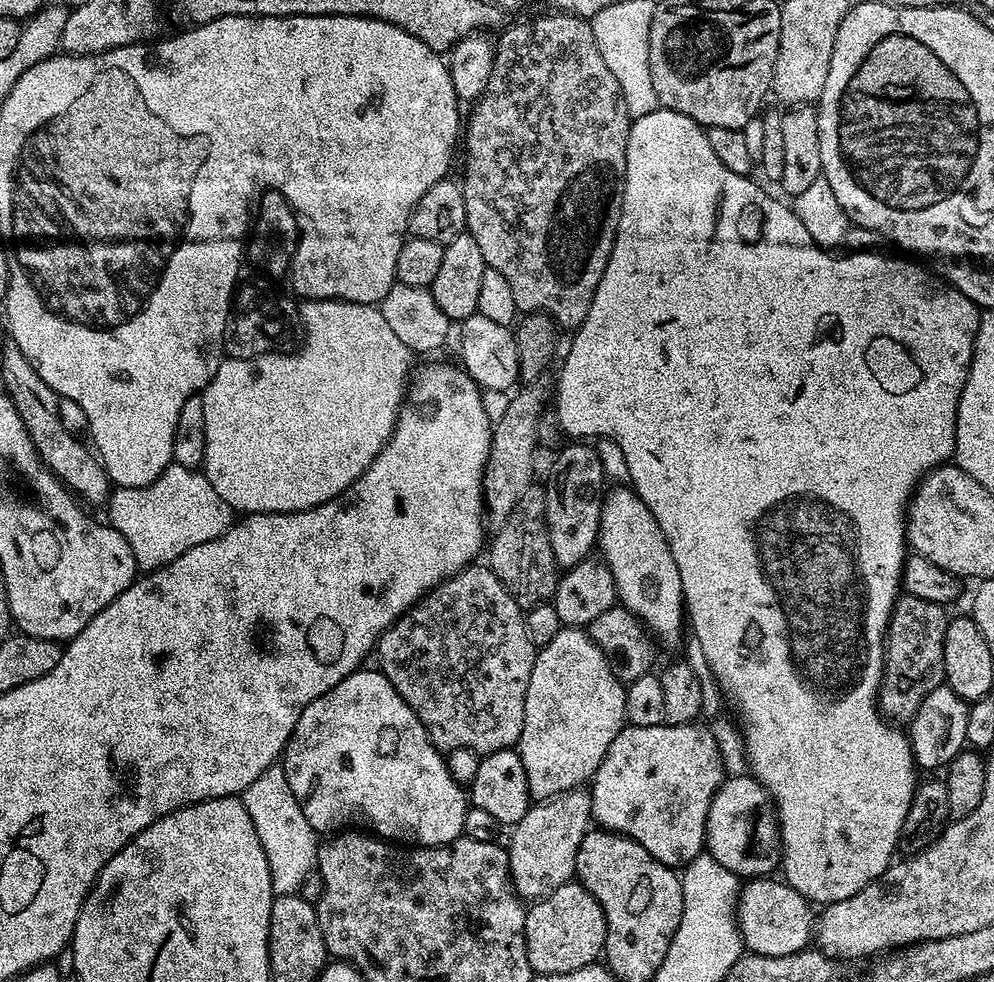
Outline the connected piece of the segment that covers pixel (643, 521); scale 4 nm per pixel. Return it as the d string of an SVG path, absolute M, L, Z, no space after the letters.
M612 486L605 491L600 506L598 552L610 574L614 574L617 601L630 609L661 645L680 644L686 613L678 562L670 554L662 526L631 487Z

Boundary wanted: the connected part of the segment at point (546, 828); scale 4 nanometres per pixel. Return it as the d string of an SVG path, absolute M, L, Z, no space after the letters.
M584 786L571 788L562 794L554 794L549 800L535 801L529 807L528 813L511 829L512 841L507 841L506 844L512 887L521 900L525 902L541 900L543 896L548 896L554 890L558 890L558 886L569 883L575 877L576 855L592 823L592 794Z

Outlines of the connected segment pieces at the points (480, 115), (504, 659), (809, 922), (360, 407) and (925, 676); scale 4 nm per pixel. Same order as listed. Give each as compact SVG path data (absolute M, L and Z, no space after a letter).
M549 11L549 16L536 16L533 20L524 20L521 24L512 24L497 39L492 54L492 73L484 87L480 99L471 105L472 113L466 116L466 131L462 140L468 143L468 161L464 164L464 201L466 202L467 232L482 250L482 258L487 267L498 270L506 282L510 282L510 290L514 294L514 302L521 313L545 312L555 320L561 329L575 330L586 318L590 306L594 302L594 290L598 290L598 282L602 282L602 274L606 270L606 262L610 258L610 250L614 246L614 238L618 230L618 218L622 214L622 198L624 197L624 179L626 178L626 146L630 138L633 117L626 110L626 102L622 98L622 90L618 86L618 78L610 74L606 61L602 58L602 50L598 50L598 42L594 38L594 30L589 21L581 16L571 16L565 12Z
M473 562L468 567L454 574L450 579L444 580L439 586L427 592L418 603L399 616L392 623L377 642L375 650L382 656L382 668L384 676L392 683L394 690L402 694L402 698L412 708L412 715L419 718L430 742L441 754L447 754L458 747L469 748L480 756L488 756L498 750L507 748L516 748L520 742L522 726L524 725L524 711L526 710L526 686L530 686L530 670L534 670L536 653L538 648L532 644L528 636L527 626L525 624L525 613L518 606L518 602L506 590L506 586L497 578L492 569L480 562Z
M752 878L741 887L736 902L736 923L749 953L770 958L802 952L814 940L813 905L780 878Z
M304 300L302 328L306 333L306 339L299 345L300 352L271 352L249 360L221 359L218 374L214 374L212 381L204 387L202 414L206 414L206 442L202 471L210 486L214 486L218 498L222 498L224 504L232 507L233 513L305 512L317 508L319 504L333 503L337 498L343 497L345 490L372 465L374 458L378 458L378 454L386 446L386 442L392 437L392 431L396 428L396 419L400 417L400 409L404 406L406 393L410 387L414 356L394 334L393 328L389 327L379 307L375 304L359 304L345 300Z
M904 594L897 599L884 638L884 679L880 686L880 711L889 721L911 722L922 698L941 687L944 679L944 643L950 616L945 605Z

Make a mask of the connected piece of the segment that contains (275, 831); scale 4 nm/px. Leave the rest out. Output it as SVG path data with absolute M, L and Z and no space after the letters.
M277 762L262 770L262 774L250 782L242 799L250 822L254 822L258 842L262 842L262 850L266 850L273 893L276 896L299 893L304 879L313 875L316 867L318 833L306 822L306 814L302 814L302 806L298 798L294 798L290 782L286 782L283 763Z

